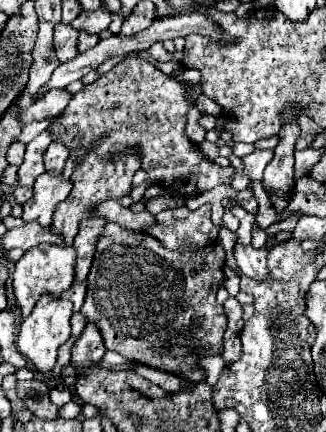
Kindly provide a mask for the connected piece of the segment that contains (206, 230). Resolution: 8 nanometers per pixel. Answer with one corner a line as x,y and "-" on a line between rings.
211,205
191,211
187,207
167,209
155,215
155,225
145,231
157,237
167,249
185,249
185,247
207,247
207,243
217,241
217,227
211,223

